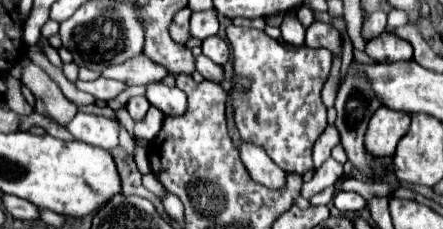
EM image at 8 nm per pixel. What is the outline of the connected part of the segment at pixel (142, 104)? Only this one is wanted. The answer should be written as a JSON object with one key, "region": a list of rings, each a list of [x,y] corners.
{"region":[[[134,96],[134,98],[130,98],[128,104],[126,104],[126,110],[130,112],[130,116],[132,116],[134,120],[144,118],[144,114],[148,112],[148,108],[150,108],[150,102],[148,102],[144,96]]]}

